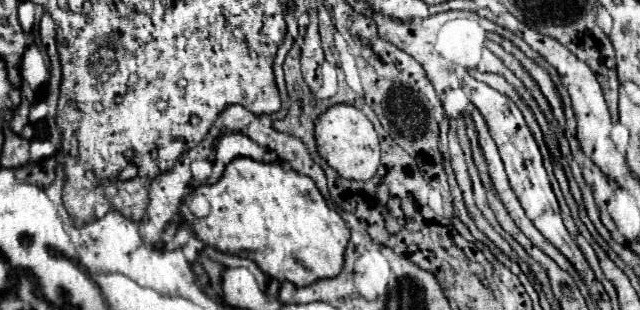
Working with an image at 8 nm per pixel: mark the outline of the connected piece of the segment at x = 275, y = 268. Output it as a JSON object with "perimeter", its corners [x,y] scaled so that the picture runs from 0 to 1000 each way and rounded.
{"perimeter":[[[384,506],[366,513],[353,532],[347,571],[338,590],[309,597],[300,629],[319,629],[328,648],[328,694],[316,706],[303,700],[294,674],[294,648],[284,655],[281,694],[319,790],[328,790],[347,816],[394,835],[419,894],[428,894],[434,906],[453,906],[466,926],[478,926],[497,900],[525,894],[534,874],[547,739],[538,726],[534,700],[509,661],[488,577],[456,545],[447,552],[434,519],[406,526]]]}

